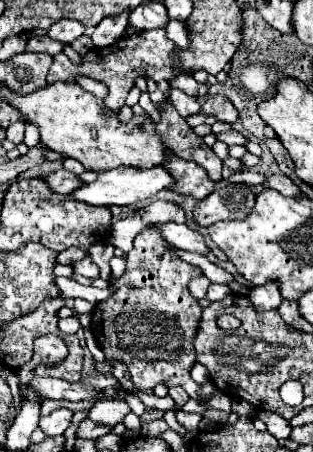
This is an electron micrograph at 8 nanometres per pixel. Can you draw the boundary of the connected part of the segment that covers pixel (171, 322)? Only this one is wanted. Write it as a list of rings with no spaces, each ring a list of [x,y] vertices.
[[[145,227],[127,255],[127,269],[115,283],[115,293],[101,301],[93,311],[95,337],[107,359],[127,363],[137,389],[153,389],[157,383],[167,387],[181,385],[191,399],[199,399],[199,389],[189,371],[197,363],[193,339],[203,313],[199,301],[189,293],[189,283],[203,271],[183,261],[165,243],[157,227]]]

